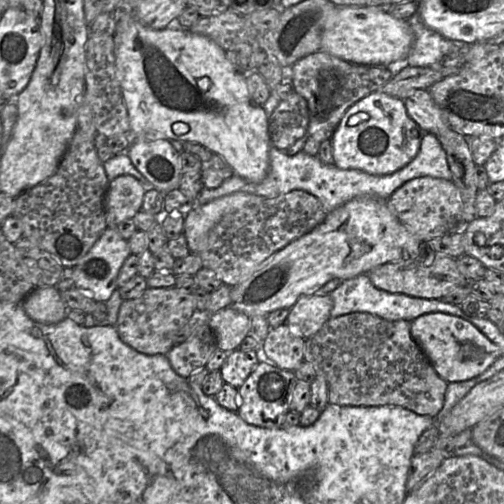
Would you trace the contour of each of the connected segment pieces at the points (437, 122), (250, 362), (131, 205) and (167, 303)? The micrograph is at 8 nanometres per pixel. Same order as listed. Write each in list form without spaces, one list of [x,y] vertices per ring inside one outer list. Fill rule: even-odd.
[[[419,89],[404,99],[407,114],[425,132],[435,135],[452,130],[445,115],[427,89]]]
[[[255,350],[230,352],[220,369],[225,383],[239,389],[259,363]]]
[[[120,175],[109,182],[104,198],[105,219],[108,227],[116,227],[126,219],[133,218],[141,210],[145,190],[131,175]]]
[[[159,287],[146,290],[137,298],[124,300],[121,304],[117,323],[114,325],[120,339],[146,355],[166,355],[174,346],[178,331],[195,312],[195,298],[185,289]]]

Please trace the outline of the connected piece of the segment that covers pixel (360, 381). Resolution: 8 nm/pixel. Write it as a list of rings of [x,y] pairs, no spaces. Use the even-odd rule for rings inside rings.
[[[407,320],[393,322],[393,333],[374,353],[349,362],[336,381],[329,383],[329,403],[342,406],[395,405],[435,418],[443,407],[448,383],[437,374],[412,338],[410,325]]]

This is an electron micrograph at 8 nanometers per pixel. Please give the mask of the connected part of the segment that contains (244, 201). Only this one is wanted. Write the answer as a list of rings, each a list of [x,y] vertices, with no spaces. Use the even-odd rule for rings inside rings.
[[[239,191],[204,205],[196,205],[184,219],[183,233],[190,253],[199,254],[204,249],[204,241],[209,232],[223,216],[243,207],[258,204],[263,199],[262,196]]]

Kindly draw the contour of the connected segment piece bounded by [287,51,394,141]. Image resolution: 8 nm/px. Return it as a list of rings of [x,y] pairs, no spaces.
[[[323,51],[301,58],[287,73],[293,91],[307,101],[309,110],[307,136],[323,141],[331,139],[344,114],[352,105],[369,94],[380,91],[393,75],[394,72],[386,66],[357,65]]]

